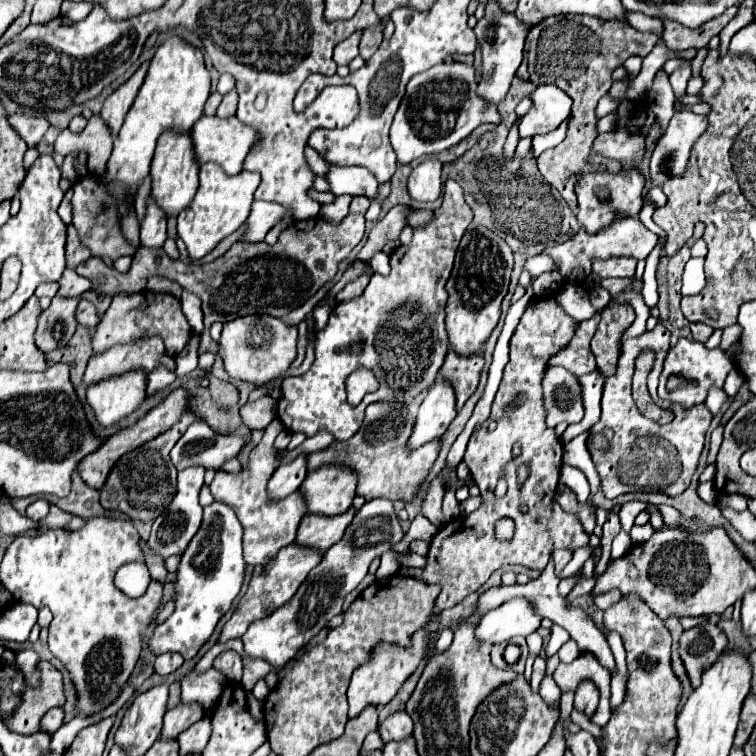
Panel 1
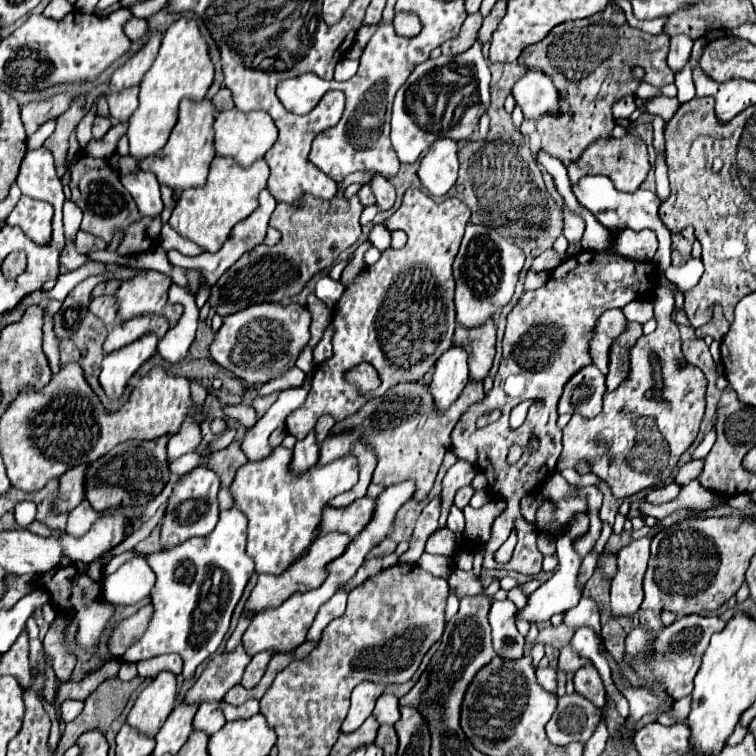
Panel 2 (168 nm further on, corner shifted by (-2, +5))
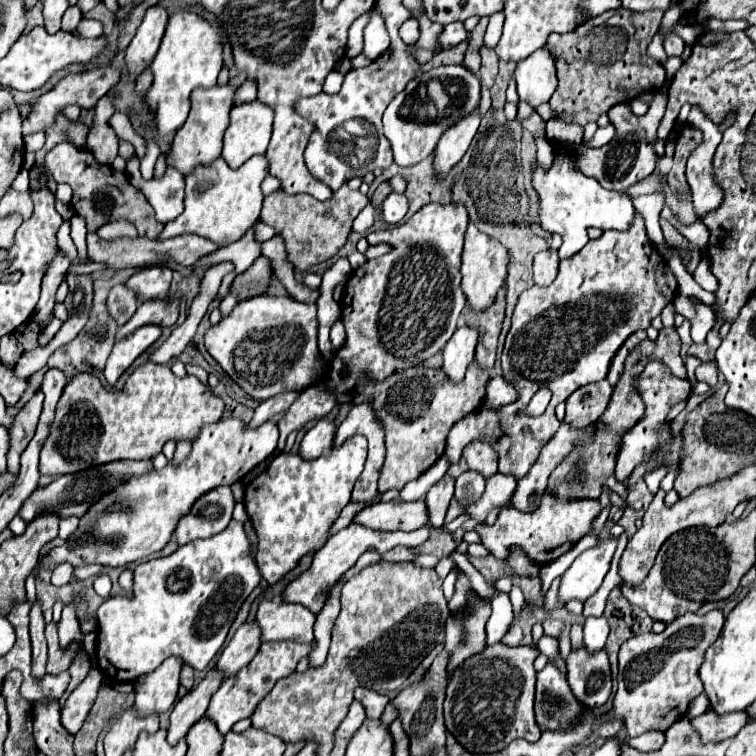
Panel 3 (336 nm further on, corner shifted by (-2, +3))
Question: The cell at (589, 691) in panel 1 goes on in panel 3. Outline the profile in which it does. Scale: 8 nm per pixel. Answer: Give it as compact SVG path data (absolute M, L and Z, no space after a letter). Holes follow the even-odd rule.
M584 648L570 652L566 658L568 666L568 684L574 696L590 708L600 708L610 698L610 664L604 650L588 654Z

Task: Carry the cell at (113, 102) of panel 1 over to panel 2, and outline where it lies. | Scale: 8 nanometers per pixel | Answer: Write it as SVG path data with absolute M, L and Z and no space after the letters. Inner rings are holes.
M154 32L148 42L126 62L122 64L114 76L112 76L112 82L110 82L110 90L112 92L120 92L120 90L126 90L126 88L132 88L136 84L140 84L142 76L148 72L148 68L152 66L156 54L158 54L158 48L160 48L160 38L162 34L160 32Z

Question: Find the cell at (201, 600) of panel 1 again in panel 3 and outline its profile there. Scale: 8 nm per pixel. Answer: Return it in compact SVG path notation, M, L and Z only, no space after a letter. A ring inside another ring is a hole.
M232 520L218 536L212 536L212 538L206 538L206 540L194 540L186 546L180 546L176 552L172 552L170 556L164 556L164 558L152 558L148 562L142 562L140 566L134 568L134 594L132 598L126 598L126 596L112 596L108 598L100 610L98 610L98 666L100 670L104 672L104 662L108 662L112 668L114 668L114 680L116 682L134 682L140 674L148 674L152 670L156 670L166 658L174 656L174 658L180 658L184 664L190 664L194 670L204 670L210 660L216 656L216 652L222 648L226 636L228 636L228 630L242 606L242 602L248 598L248 594L258 586L260 582L260 572L250 556L250 544L248 544L248 536L244 532L244 526L242 522L236 522Z

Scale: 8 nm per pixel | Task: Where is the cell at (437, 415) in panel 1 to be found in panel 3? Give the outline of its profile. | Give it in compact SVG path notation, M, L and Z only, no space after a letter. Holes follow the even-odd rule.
M458 326L452 338L444 348L444 364L442 370L446 372L448 380L462 382L466 368L474 362L474 348L478 342L478 332L468 326Z

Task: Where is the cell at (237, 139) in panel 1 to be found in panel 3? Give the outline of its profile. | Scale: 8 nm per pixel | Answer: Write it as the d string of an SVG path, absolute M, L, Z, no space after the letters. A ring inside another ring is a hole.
M254 100L234 106L230 126L224 132L222 158L230 168L242 166L250 156L264 154L272 134L272 110Z

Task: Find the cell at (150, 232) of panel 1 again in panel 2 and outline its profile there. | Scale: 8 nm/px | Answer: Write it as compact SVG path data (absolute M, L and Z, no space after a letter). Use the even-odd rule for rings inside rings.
M134 172L120 178L144 216L156 216L164 204L160 200L160 184L152 172Z

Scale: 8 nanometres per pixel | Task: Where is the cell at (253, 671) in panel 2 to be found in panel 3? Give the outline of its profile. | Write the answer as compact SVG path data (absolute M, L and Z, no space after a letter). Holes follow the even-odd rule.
M264 642L258 650L258 654L254 656L254 660L244 666L236 676L226 678L222 682L222 686L218 688L218 692L212 696L210 706L206 710L206 718L210 718L220 734L226 734L228 730L232 730L232 726L246 718L252 716L254 708L258 706L258 702L272 690L272 686L276 684L276 680L290 676L296 670L296 664L300 658L306 658L310 652L314 650L314 642L310 644L300 644L300 642Z

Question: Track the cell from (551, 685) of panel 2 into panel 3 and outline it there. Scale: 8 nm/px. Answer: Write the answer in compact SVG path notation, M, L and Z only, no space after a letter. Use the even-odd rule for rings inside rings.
M550 662L544 670L538 672L536 682L536 722L542 730L548 728L566 728L570 726L582 704L570 692L568 682Z

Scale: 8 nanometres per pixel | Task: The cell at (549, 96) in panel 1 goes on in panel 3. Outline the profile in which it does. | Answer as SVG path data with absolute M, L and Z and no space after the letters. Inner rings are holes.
M536 50L530 58L518 62L514 80L518 84L520 100L530 106L546 104L558 84L554 56L546 50Z

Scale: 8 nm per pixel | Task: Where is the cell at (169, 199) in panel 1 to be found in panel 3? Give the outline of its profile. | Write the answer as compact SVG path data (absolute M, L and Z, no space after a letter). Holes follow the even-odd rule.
M214 86L214 88L196 88L190 96L192 108L186 122L178 128L170 150L166 152L166 166L176 168L180 174L188 176L198 166L212 164L222 152L222 136L228 128L228 112L234 106L234 90L228 86Z

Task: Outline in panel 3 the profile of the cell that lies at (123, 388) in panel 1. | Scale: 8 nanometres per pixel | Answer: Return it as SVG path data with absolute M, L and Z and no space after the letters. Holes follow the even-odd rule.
M144 326L138 328L134 334L130 334L128 338L124 338L122 342L116 342L112 348L112 354L108 358L108 364L104 368L104 376L108 380L110 386L116 384L116 380L122 376L122 372L126 368L132 366L132 362L148 348L152 346L158 336L160 336L160 328L158 326Z

